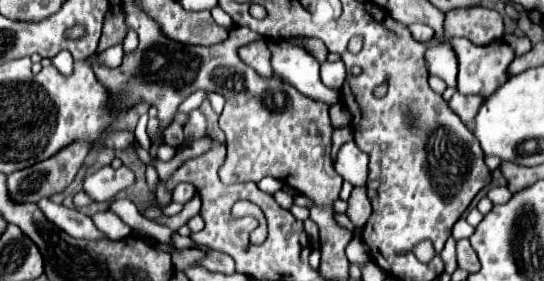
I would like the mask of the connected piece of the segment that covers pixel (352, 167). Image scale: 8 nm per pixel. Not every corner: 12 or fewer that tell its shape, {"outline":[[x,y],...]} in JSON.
{"outline":[[354,142],[340,148],[334,168],[352,186],[368,182],[368,156]]}

